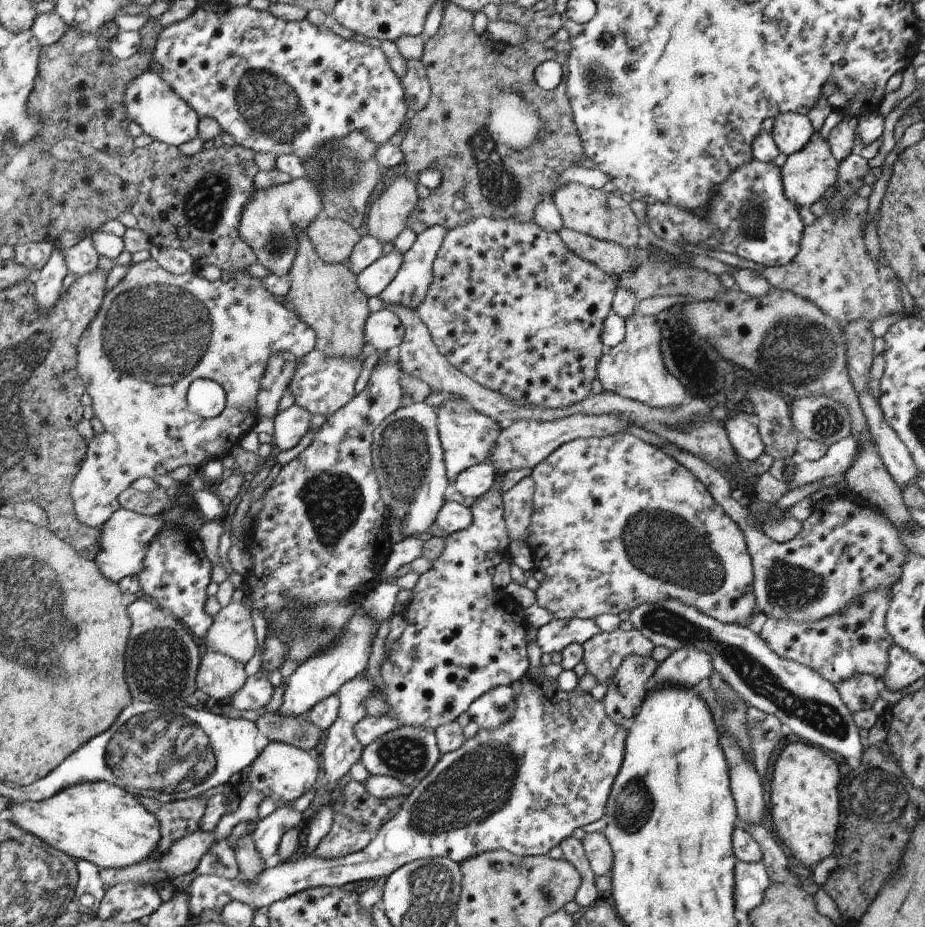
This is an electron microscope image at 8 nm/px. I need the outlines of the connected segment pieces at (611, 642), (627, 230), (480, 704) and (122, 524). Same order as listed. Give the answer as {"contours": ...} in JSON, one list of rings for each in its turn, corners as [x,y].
{"contours":[[[[638,629],[600,632],[583,645],[583,662],[587,672],[596,676],[600,683],[610,682],[619,670],[624,659],[637,654],[650,656],[655,647],[651,639]]],[[[567,183],[555,192],[551,201],[563,218],[564,227],[603,241],[617,242],[620,246],[635,251],[638,244],[638,220],[630,204],[626,204],[618,194],[580,183]]],[[[496,686],[478,698],[467,712],[479,728],[494,730],[504,722],[512,720],[514,710],[516,710],[516,698],[512,687]]],[[[122,507],[110,516],[110,519],[101,527],[100,552],[93,560],[108,580],[118,583],[122,578],[130,575],[138,576],[138,573],[144,570],[150,538],[156,534],[160,525],[156,519],[161,519],[161,517],[162,514],[160,517],[150,517]]]]}

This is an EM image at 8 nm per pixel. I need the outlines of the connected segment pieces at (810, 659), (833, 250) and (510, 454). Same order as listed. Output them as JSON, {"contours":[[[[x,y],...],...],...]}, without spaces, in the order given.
{"contours":[[[[892,587],[879,588],[861,595],[844,611],[814,622],[781,621],[768,617],[759,635],[779,657],[817,670],[821,677],[835,686],[856,673],[873,674],[881,685],[889,663],[889,648],[894,645],[885,623],[892,597]]],[[[849,185],[845,211],[840,217],[833,215],[817,218],[812,226],[805,226],[801,249],[793,259],[781,267],[769,267],[758,271],[772,287],[793,292],[815,302],[828,317],[837,319],[840,325],[850,321],[885,317],[904,311],[896,274],[891,267],[880,265],[865,247],[860,226],[868,212],[868,198],[853,192],[857,185]]],[[[572,415],[571,417],[560,419],[557,421],[546,421],[546,422],[536,422],[536,421],[516,421],[512,426],[505,428],[500,431],[500,436],[496,440],[496,444],[492,446],[492,452],[488,456],[487,462],[490,462],[492,466],[495,467],[497,473],[506,472],[508,470],[520,470],[520,469],[533,469],[535,466],[538,466],[543,460],[546,460],[559,446],[567,443],[568,441],[577,439],[577,438],[590,438],[598,437],[602,438],[611,434],[616,434],[617,432],[622,432],[627,427],[634,425],[629,421],[626,421],[623,417],[619,415]]]]}

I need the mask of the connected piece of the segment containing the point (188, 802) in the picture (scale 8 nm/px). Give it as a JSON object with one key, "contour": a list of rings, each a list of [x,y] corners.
{"contour":[[[142,795],[136,797],[148,811],[156,815],[161,823],[163,838],[159,842],[159,849],[151,854],[150,860],[163,857],[171,846],[180,838],[200,831],[200,820],[207,812],[208,798],[182,799],[164,802],[158,798]]]}

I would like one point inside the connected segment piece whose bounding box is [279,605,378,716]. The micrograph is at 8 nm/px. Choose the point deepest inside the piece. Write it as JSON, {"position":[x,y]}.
{"position":[321,676]}

